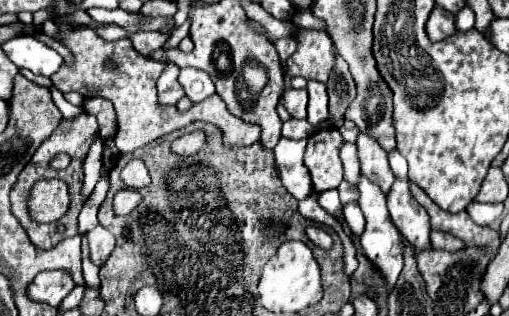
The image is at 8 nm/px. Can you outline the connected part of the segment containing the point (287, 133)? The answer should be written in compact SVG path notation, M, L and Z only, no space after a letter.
M290 119L290 121L283 122L281 133L283 137L290 139L306 139L314 133L314 129L306 121Z

